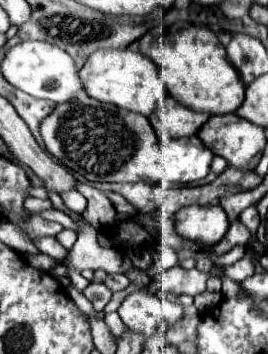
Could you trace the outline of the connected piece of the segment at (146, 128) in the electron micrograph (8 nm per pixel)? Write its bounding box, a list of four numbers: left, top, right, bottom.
[41,97,213,183]

